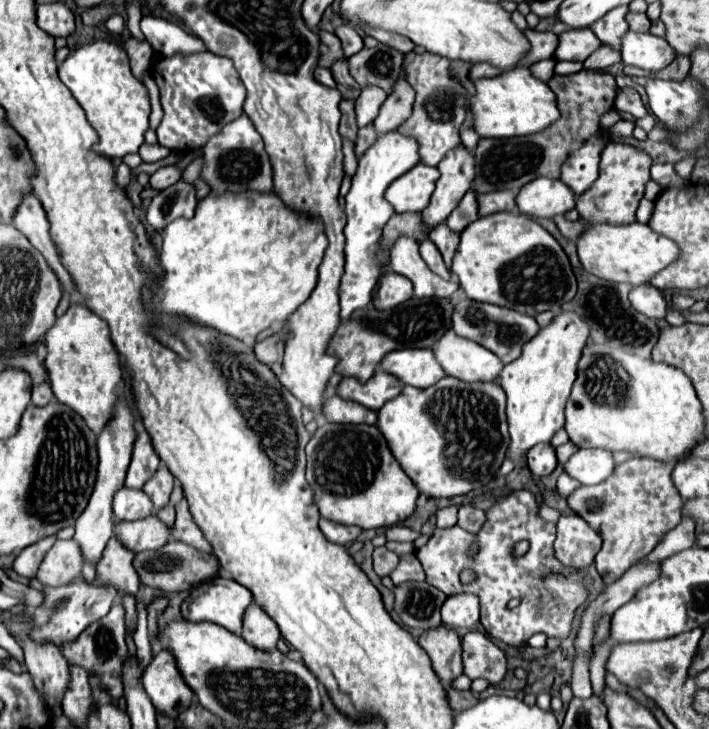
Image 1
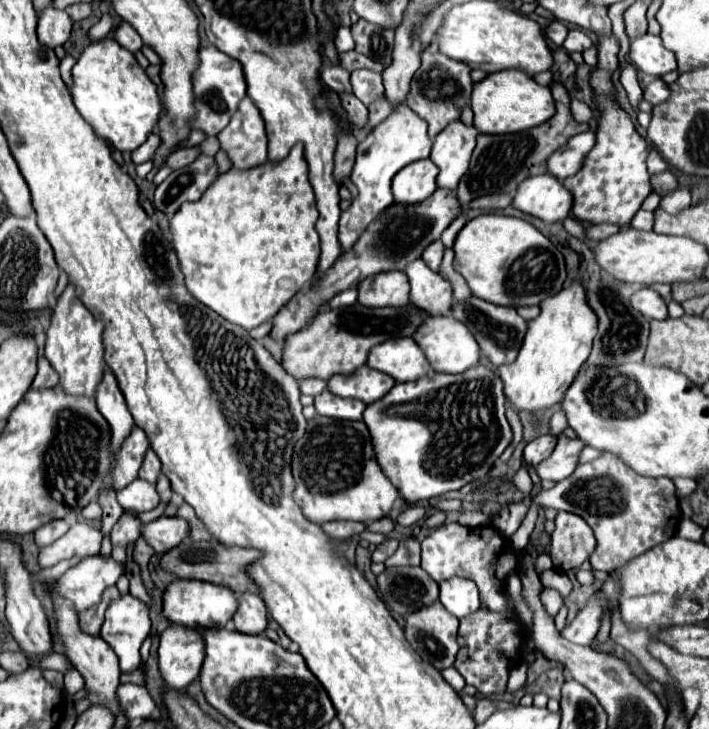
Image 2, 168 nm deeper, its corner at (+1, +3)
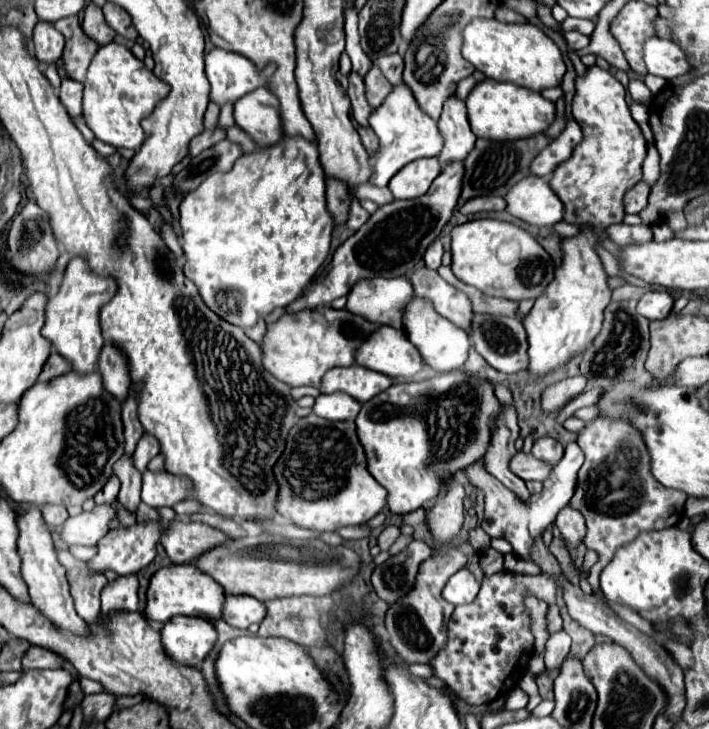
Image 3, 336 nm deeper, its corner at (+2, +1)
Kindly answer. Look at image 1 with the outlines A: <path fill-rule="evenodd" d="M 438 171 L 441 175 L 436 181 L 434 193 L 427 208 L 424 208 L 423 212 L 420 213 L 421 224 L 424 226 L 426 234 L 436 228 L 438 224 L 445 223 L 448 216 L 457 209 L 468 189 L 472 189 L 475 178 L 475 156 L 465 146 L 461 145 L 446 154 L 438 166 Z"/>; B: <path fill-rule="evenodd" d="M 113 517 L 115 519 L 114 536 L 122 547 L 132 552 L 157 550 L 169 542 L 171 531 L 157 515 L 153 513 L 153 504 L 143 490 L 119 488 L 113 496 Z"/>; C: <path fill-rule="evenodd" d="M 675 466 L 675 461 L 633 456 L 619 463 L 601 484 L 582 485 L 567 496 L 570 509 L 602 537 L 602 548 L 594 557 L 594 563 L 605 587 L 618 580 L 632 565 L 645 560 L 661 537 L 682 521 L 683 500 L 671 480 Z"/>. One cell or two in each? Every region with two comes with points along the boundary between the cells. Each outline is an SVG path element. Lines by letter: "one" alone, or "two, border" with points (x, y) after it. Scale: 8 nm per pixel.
A: one
B: two, border (152, 513), (139, 519), (115, 521)
C: one

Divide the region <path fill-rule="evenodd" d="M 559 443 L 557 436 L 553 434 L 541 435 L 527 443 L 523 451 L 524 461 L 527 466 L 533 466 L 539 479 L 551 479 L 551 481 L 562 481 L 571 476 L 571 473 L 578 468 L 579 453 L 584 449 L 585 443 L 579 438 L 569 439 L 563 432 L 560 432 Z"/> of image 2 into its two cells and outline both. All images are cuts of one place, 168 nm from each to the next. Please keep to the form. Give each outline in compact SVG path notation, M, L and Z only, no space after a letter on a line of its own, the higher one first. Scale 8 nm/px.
M560 432L559 443L547 457L537 465L532 465L539 479L551 479L551 481L562 481L571 476L578 468L579 453L584 449L585 443L579 438L569 439Z
M553 434L541 435L541 437L533 439L531 443L527 443L523 451L527 466L537 465L541 461L547 460L557 443L557 436Z

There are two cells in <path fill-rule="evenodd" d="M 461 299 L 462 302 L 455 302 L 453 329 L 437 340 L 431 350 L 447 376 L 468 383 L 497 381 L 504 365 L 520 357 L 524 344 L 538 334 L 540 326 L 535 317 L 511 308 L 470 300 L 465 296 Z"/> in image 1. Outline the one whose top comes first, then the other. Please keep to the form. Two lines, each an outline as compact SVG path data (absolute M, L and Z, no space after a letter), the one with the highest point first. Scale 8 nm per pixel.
M465 296L461 299L462 302L456 300L452 314L453 332L461 338L472 340L488 348L488 351L494 352L504 365L519 358L524 344L532 340L541 330L533 316L521 314L511 308L470 300Z
M453 329L437 340L431 349L445 375L463 382L497 381L504 364L481 344L457 336Z

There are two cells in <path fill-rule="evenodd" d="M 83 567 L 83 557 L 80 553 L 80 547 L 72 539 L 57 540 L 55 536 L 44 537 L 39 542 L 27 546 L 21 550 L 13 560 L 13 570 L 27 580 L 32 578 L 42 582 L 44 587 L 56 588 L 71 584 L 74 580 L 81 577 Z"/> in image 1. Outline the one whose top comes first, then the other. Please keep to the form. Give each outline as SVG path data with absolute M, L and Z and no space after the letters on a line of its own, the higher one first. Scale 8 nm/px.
M55 536L44 537L39 542L21 550L13 560L13 570L27 580L32 580L37 575L39 566L50 547L57 542Z
M72 539L57 540L46 552L35 576L44 587L71 584L81 577L83 557Z

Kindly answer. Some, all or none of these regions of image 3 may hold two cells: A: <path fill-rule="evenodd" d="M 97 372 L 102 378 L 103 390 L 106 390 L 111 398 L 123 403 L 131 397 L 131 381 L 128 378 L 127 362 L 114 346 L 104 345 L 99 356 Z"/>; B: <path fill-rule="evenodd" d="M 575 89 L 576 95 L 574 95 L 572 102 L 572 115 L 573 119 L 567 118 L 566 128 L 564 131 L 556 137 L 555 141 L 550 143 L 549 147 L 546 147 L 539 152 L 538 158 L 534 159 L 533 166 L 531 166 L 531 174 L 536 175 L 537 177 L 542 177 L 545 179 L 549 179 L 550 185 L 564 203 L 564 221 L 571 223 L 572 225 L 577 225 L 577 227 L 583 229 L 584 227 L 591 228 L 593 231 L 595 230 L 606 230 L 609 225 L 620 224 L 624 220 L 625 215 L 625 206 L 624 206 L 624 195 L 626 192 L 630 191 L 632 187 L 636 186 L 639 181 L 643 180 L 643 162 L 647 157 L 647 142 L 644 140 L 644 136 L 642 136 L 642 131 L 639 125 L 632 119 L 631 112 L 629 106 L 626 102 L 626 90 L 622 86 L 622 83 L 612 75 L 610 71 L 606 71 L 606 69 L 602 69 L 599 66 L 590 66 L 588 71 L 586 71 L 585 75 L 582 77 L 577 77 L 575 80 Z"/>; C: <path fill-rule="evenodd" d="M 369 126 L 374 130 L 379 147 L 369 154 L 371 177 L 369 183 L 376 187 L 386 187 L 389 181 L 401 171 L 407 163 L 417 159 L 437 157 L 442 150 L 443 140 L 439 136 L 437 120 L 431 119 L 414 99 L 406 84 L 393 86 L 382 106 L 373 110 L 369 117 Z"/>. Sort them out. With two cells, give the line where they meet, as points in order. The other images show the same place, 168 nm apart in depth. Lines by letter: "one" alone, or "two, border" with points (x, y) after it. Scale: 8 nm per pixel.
A: one
B: two, border (573, 119), (581, 129), (583, 138), (573, 149), (572, 154), (552, 172), (549, 178)
C: one

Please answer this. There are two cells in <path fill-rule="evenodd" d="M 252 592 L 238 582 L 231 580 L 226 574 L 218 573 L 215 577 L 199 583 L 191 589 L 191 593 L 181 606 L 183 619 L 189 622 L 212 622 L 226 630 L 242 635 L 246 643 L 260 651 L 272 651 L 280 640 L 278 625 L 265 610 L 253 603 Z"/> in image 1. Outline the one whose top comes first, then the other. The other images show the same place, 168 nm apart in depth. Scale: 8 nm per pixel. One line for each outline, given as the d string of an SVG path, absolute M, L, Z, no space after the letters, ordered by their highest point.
M218 573L191 589L189 597L182 603L181 613L183 619L189 622L212 622L241 635L246 609L251 607L253 600L252 592L248 588L231 580L226 574Z
M255 603L246 609L241 635L250 646L265 652L276 649L281 638L276 622Z

